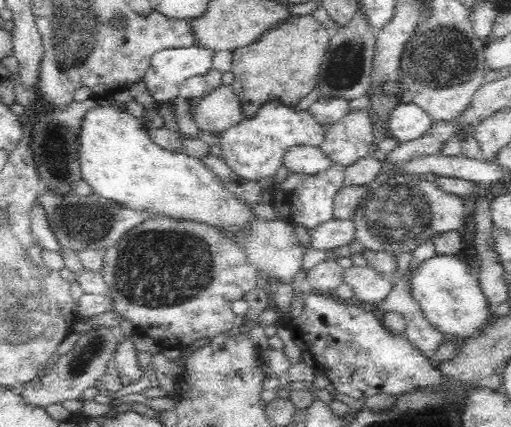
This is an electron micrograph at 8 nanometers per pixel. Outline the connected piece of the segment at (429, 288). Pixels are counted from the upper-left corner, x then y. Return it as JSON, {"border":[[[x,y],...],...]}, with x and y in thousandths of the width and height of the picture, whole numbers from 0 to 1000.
{"border":[[[859,597],[859,602],[843,602],[830,611],[808,635],[808,653],[804,653],[804,681],[808,696],[824,721],[826,740],[865,785],[883,789],[883,794],[930,794],[930,789],[941,789],[949,785],[949,770],[957,766],[961,756],[961,712],[957,712],[957,698],[949,693],[933,646],[922,642],[918,623],[894,604],[888,597]]]}

